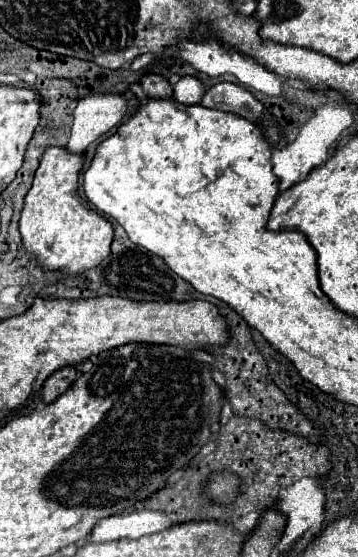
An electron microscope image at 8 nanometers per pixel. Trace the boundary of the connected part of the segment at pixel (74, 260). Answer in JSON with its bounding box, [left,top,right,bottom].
[19,146,111,274]

